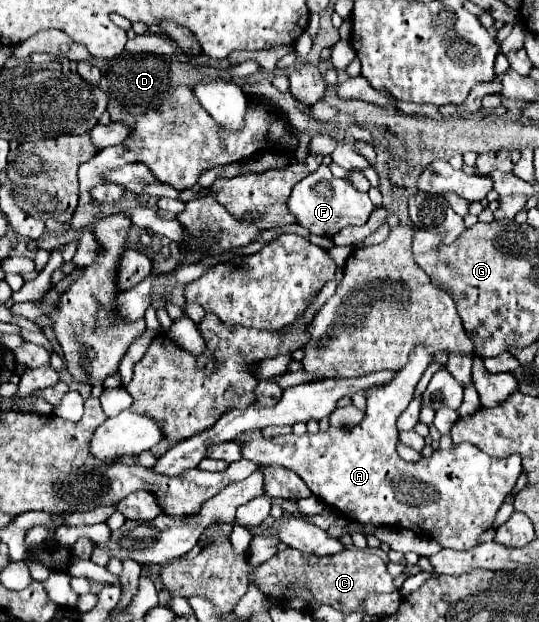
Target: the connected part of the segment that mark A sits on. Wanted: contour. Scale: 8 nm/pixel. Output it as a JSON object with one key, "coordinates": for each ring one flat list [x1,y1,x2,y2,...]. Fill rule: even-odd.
{"coordinates":[[421,345,413,347,413,351,409,353,409,363,403,369,399,369,389,383,373,387,373,401,367,399,365,419,357,427,351,429,329,427,329,431,317,431,305,435,289,433,271,439,265,439,259,433,257,437,241,443,241,453,245,459,251,459,259,465,281,465,295,471,307,483,307,487,313,491,315,497,319,497,327,507,339,511,351,521,375,523,387,527,397,525,397,529,409,529,415,531,417,535,431,537,441,547,471,549,479,545,479,537,493,527,499,507,503,505,505,497,513,491,517,477,523,471,521,457,511,455,505,459,497,459,483,453,479,447,471,443,459,443,459,445,451,445,449,449,437,449,433,451,431,457,427,459,421,457,417,463,407,463,397,455,395,443,399,431,395,427,395,421,411,403,415,387,431,361,433,355,429,355,425,347]]}

